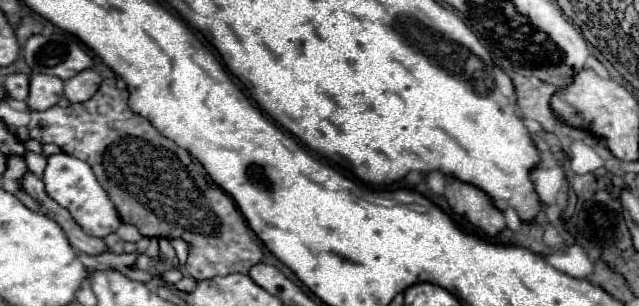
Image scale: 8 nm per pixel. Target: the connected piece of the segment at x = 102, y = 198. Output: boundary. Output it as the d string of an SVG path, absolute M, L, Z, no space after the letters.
M67 153L49 155L47 167L43 173L43 183L45 183L47 195L51 199L55 199L61 207L65 207L87 235L107 237L119 229L121 219L119 219L109 195L103 191L103 187L95 179L91 167L87 163L83 163L81 159L75 159L73 155L67 155Z

